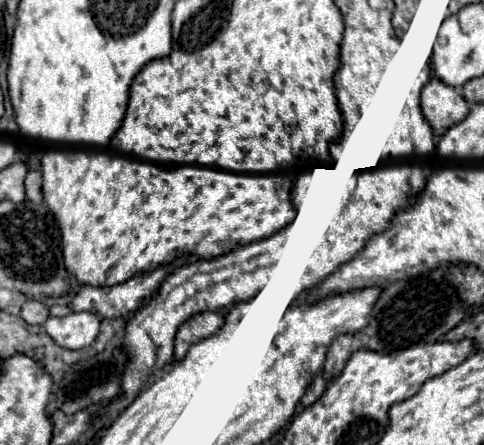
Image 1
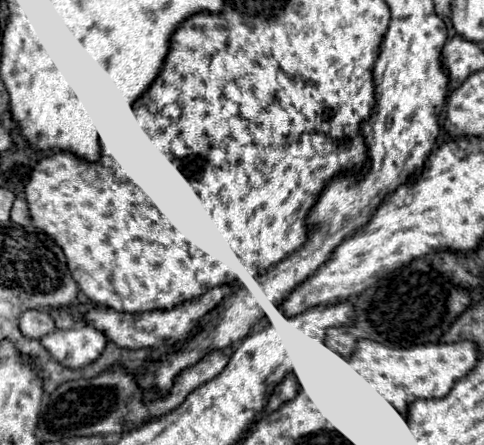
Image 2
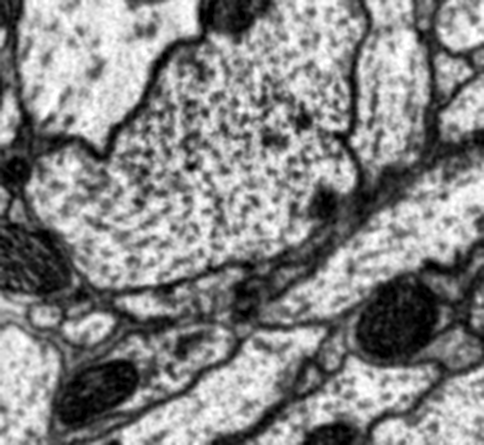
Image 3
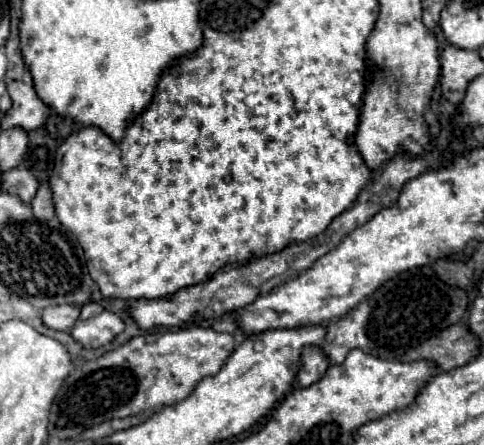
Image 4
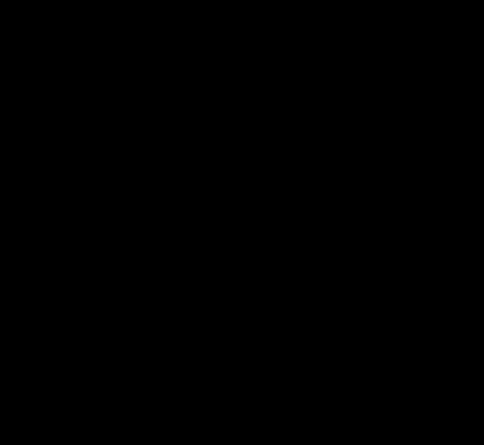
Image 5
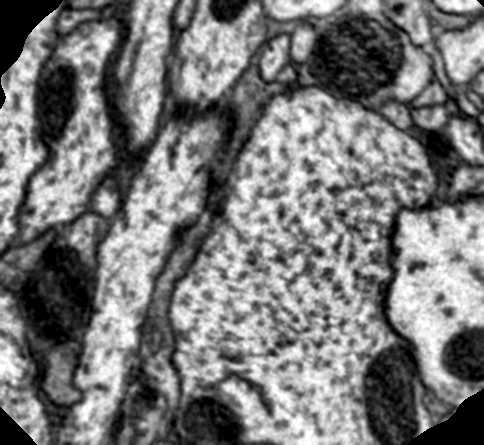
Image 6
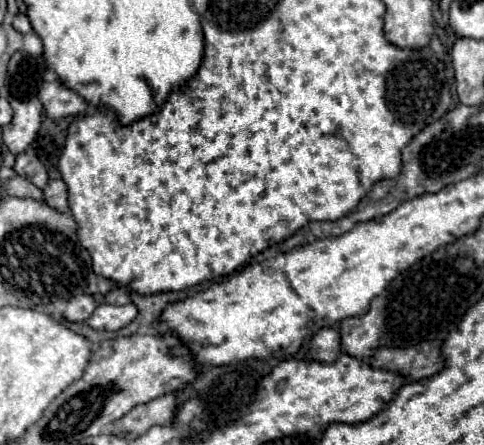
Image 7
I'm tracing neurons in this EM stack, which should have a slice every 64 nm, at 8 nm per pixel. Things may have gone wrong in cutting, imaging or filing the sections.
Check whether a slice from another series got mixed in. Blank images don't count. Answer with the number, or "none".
none

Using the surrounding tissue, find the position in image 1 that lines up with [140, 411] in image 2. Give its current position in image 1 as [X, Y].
[146, 371]

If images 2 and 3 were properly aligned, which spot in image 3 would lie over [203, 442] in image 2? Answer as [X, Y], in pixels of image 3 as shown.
[221, 420]

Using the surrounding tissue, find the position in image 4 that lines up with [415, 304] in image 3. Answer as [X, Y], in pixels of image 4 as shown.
[422, 298]

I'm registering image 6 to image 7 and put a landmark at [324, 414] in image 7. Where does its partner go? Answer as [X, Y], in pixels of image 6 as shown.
[66, 154]

